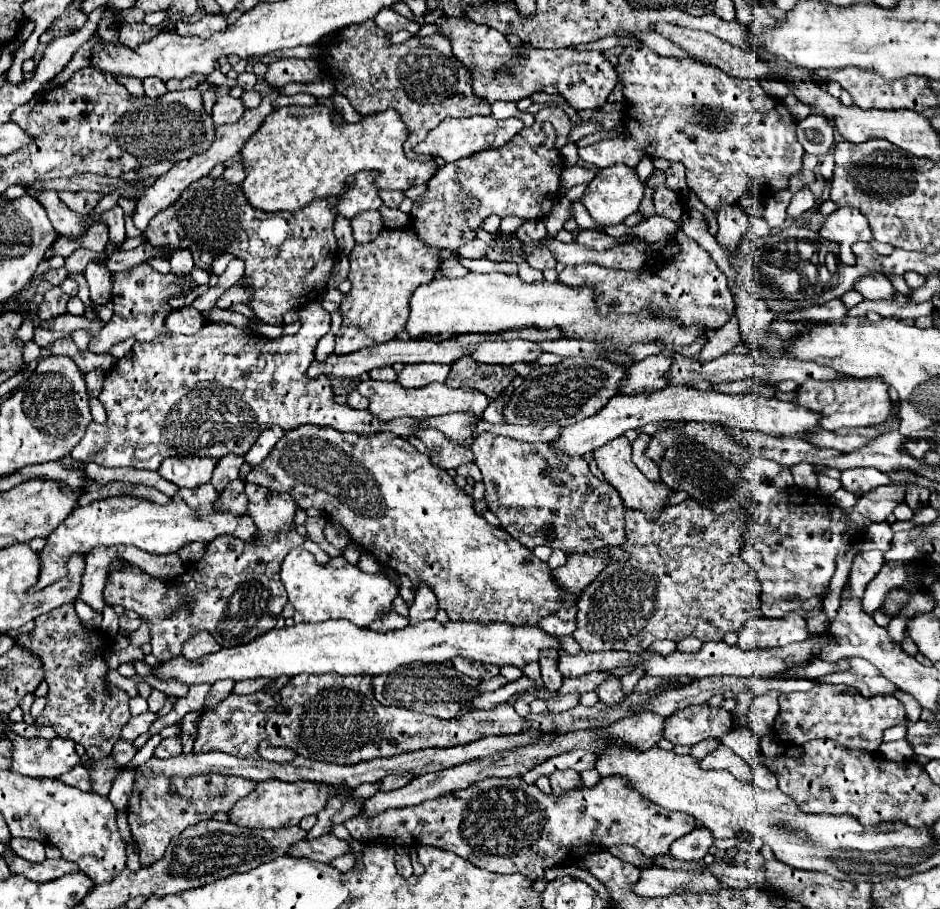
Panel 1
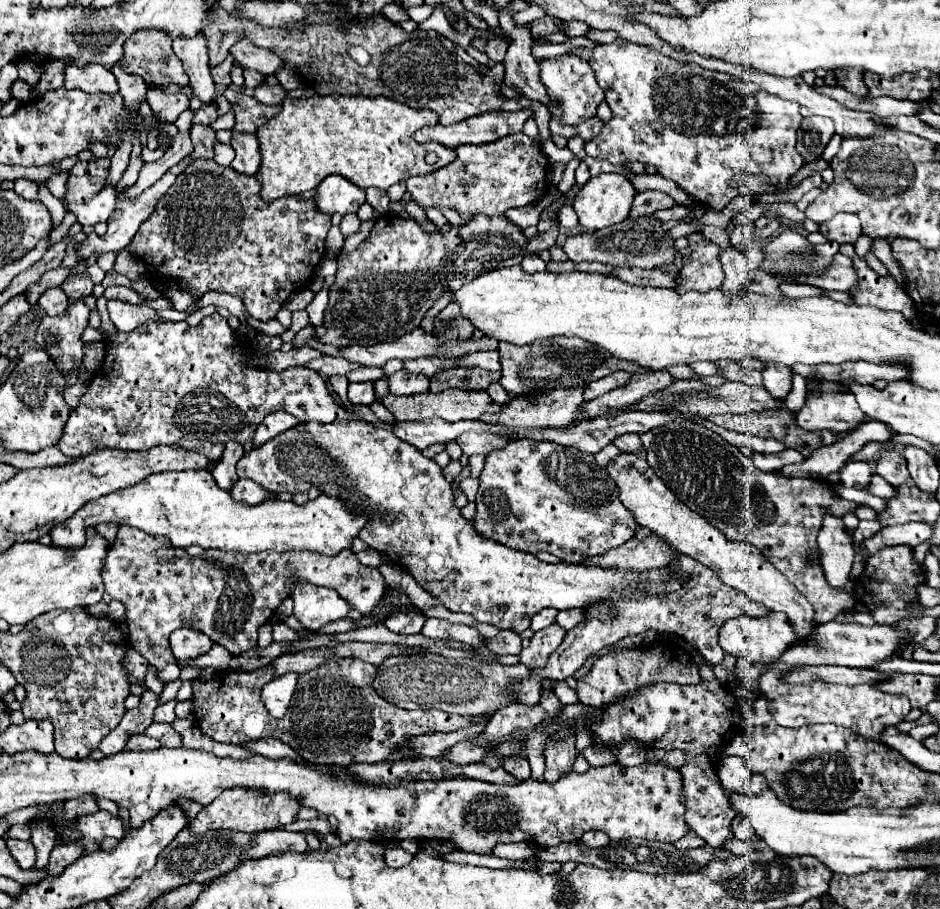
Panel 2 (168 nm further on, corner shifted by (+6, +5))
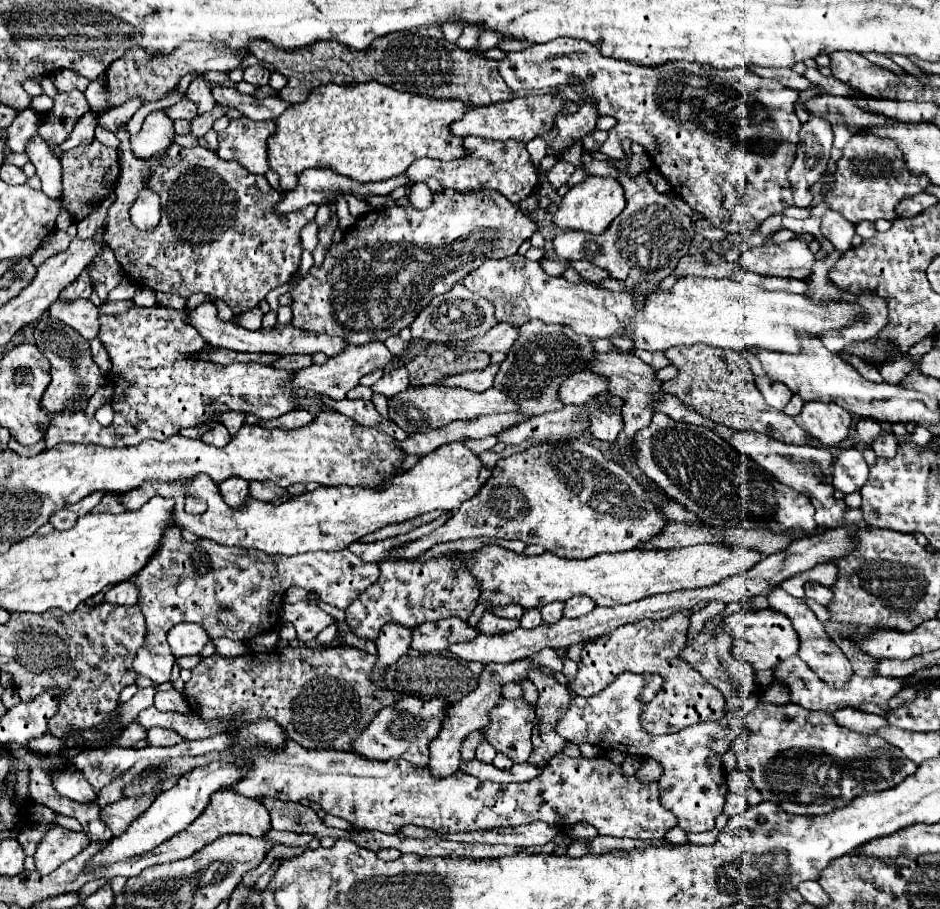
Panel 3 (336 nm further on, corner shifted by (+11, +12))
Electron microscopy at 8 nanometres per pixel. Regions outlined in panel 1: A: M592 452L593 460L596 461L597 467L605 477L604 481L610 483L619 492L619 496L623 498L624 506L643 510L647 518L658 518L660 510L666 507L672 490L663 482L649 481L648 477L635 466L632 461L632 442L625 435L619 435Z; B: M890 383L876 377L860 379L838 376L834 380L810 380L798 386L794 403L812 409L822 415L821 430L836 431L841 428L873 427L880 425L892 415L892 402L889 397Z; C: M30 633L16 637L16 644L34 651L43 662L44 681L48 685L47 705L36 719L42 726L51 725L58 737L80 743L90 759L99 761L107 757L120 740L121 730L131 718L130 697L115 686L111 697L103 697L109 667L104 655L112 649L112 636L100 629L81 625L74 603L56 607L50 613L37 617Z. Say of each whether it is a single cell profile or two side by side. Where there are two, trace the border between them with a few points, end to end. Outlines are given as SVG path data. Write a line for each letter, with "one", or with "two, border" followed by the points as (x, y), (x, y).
A: one
B: one
C: one

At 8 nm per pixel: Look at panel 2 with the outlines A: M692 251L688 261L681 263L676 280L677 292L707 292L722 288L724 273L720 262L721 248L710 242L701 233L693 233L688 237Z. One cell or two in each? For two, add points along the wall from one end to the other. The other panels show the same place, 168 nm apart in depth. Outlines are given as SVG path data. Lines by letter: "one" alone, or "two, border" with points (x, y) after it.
A: one

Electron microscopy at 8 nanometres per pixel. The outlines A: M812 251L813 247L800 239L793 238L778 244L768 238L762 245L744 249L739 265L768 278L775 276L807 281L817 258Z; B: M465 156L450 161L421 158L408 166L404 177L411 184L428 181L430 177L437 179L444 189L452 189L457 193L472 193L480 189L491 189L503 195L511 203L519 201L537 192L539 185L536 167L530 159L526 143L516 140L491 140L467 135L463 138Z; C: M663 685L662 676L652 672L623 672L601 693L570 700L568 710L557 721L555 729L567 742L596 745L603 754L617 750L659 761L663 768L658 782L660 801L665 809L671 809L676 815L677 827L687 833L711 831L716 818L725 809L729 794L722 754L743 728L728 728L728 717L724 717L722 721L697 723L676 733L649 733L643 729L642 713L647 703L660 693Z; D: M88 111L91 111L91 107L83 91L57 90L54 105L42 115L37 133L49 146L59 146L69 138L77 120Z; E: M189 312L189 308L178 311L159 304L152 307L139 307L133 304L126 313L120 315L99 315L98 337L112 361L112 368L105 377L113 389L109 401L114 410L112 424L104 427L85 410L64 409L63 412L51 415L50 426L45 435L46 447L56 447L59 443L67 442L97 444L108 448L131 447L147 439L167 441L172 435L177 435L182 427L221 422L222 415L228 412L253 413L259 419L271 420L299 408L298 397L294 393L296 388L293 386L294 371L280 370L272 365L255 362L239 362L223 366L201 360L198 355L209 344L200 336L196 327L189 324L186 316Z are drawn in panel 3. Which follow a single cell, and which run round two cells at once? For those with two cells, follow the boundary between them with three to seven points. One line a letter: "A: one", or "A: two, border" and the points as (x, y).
A: one
B: one
C: one
D: one
E: one

